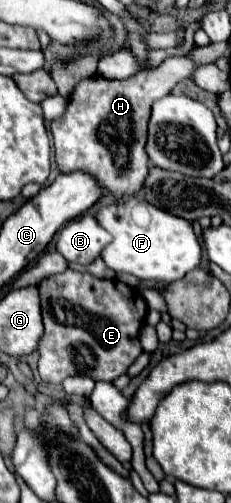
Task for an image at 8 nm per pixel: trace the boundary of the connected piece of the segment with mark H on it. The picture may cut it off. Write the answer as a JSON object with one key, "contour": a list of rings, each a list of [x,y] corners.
{"contour":[[[172,56],[166,58],[158,68],[142,70],[126,80],[108,80],[98,74],[80,80],[70,94],[66,112],[50,122],[54,158],[60,172],[70,174],[84,170],[94,174],[100,184],[118,198],[140,192],[150,170],[144,144],[148,140],[152,104],[154,100],[170,94],[174,86],[186,80],[194,70],[196,66],[192,60]]]}

